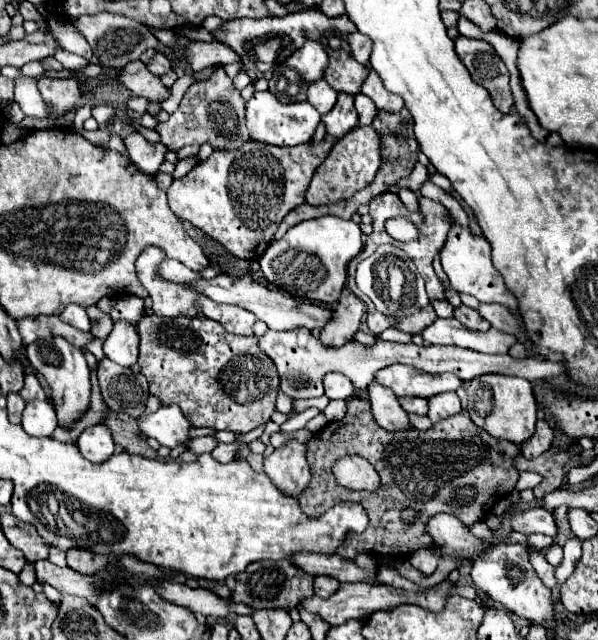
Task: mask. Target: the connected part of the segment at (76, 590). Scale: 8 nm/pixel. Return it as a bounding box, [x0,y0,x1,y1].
[34,560,98,606]

